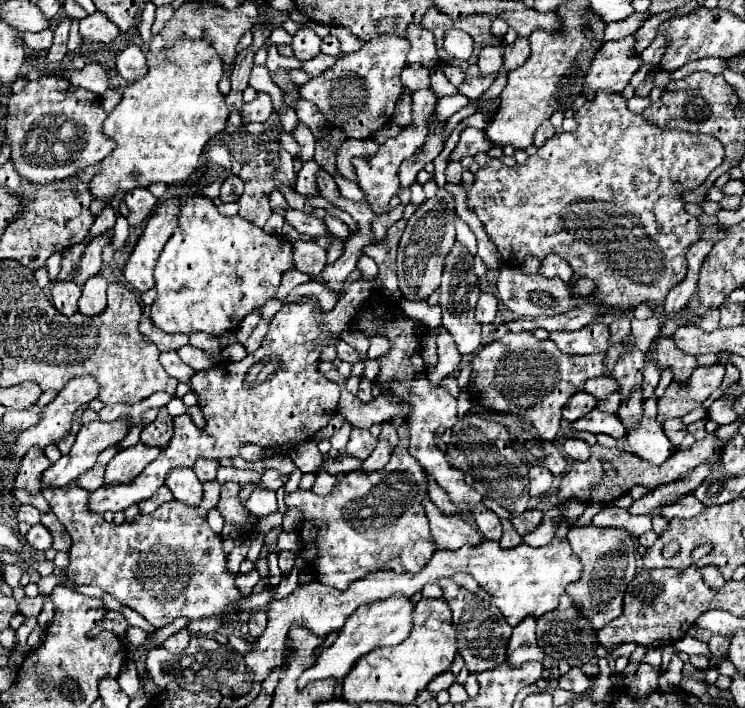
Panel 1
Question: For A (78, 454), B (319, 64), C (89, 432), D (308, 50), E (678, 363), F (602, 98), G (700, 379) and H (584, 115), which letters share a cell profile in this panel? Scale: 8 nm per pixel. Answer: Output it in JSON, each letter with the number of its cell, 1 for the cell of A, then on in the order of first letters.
{"A":1,"B":2,"C":1,"D":3,"E":4,"F":5,"G":6,"H":5}

